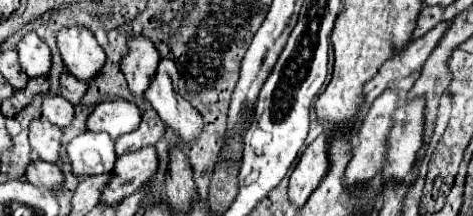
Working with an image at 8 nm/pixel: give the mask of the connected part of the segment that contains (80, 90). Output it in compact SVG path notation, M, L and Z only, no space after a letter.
M63 71L63 73L61 73L59 83L61 83L61 95L65 95L73 105L77 105L77 103L81 101L81 97L85 95L85 91L87 91L87 87L89 87L85 81L75 79L69 71Z

